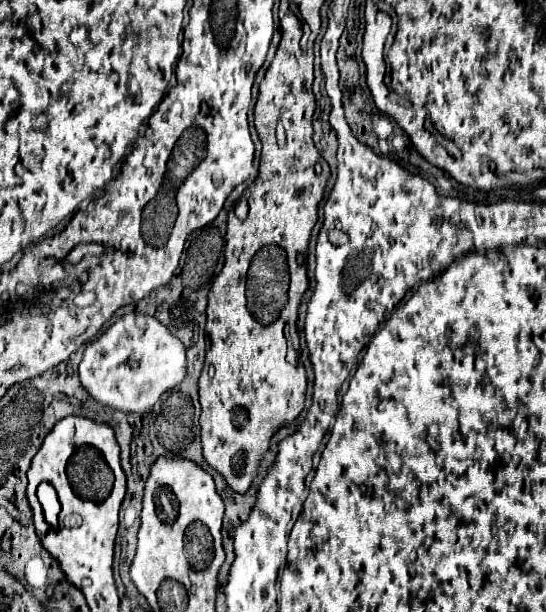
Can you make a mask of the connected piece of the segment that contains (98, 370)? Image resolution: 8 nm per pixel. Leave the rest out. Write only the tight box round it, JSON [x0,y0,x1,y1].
[80,314,186,412]

